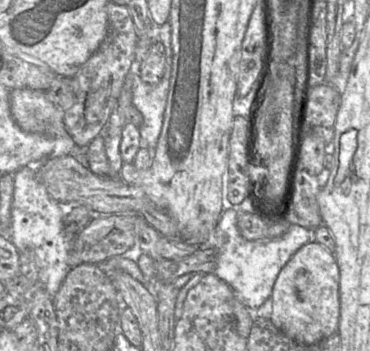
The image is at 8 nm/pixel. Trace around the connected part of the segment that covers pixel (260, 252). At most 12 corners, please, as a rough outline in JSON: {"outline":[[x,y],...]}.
{"outline":[[223,210],[209,243],[214,274],[251,311],[312,231],[291,223],[275,239],[247,240]]}

